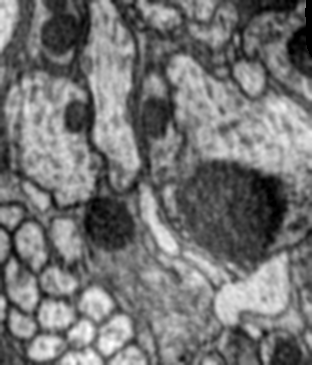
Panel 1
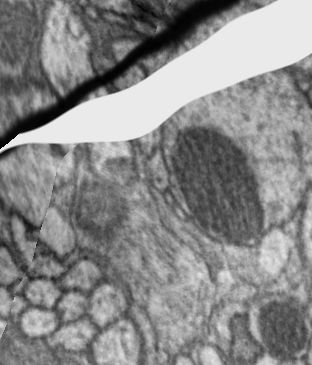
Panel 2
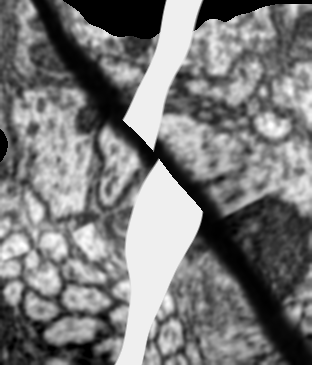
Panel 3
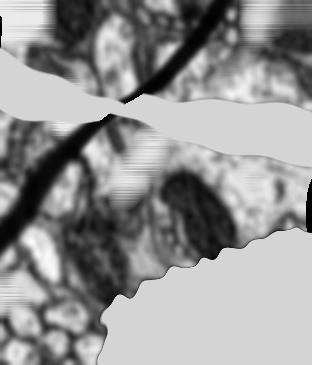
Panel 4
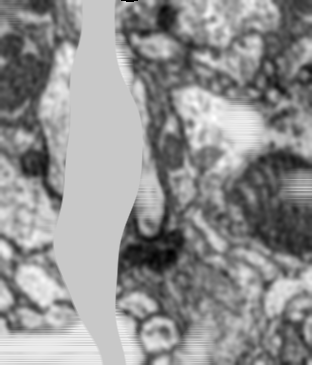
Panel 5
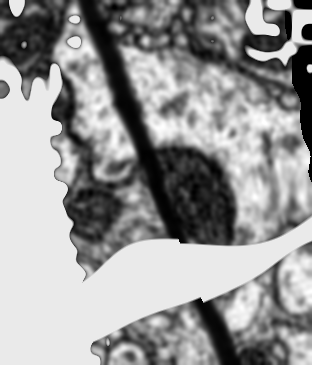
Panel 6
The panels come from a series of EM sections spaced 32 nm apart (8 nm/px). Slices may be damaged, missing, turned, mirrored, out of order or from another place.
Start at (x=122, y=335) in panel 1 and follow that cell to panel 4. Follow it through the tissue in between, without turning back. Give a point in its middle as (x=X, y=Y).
(x=92, y=350)

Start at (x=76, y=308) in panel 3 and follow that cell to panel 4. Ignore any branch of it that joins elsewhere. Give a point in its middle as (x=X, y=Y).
(x=26, y=324)

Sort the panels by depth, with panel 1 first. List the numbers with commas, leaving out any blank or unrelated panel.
1, 3, 5, 6, 2, 4

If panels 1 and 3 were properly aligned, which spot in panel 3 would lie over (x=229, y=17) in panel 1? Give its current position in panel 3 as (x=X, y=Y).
(x=251, y=69)

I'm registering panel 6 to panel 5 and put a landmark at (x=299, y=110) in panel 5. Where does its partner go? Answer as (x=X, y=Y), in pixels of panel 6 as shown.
(x=195, y=94)

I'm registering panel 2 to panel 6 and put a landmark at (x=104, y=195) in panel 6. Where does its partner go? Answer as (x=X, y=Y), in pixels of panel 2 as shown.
(x=110, y=188)

